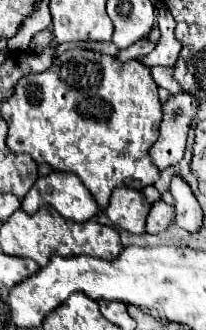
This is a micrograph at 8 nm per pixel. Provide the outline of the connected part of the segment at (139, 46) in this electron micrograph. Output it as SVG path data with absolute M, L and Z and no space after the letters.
M142 38L138 42L134 42L132 46L124 48L118 52L118 60L126 62L126 60L136 60L136 58L142 58L146 54L150 54L154 50L154 44L148 40L148 38Z

